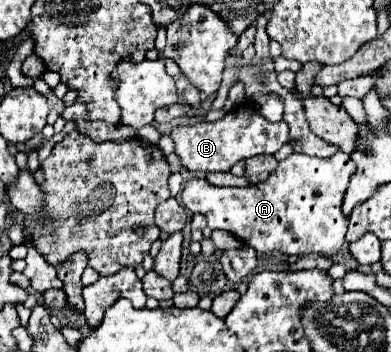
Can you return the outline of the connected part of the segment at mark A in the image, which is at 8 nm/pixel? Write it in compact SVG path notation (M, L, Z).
M337 152L331 158L311 158L305 154L291 154L287 160L279 162L277 170L259 184L251 184L247 188L217 188L211 186L207 180L193 178L185 184L181 202L187 210L193 214L203 214L207 218L207 224L211 230L225 230L237 236L239 240L247 242L251 248L257 252L283 252L283 254L293 254L293 256L305 256L305 254L325 254L333 256L341 250L345 242L345 232L347 232L347 218L341 212L341 202L343 202L343 192L347 190L349 178L355 172L353 160Z

